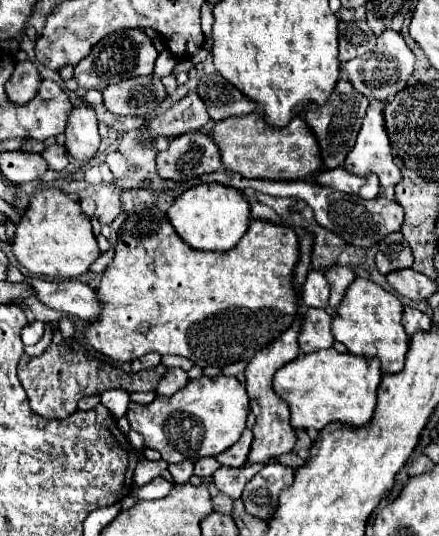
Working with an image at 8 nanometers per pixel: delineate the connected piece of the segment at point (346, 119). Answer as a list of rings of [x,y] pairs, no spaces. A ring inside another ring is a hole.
[[[338,81],[334,93],[330,95],[326,107],[326,111],[318,111],[318,107],[310,107],[304,113],[304,121],[308,123],[308,127],[314,131],[318,145],[320,145],[320,155],[322,155],[322,163],[326,169],[334,169],[340,167],[346,161],[346,155],[350,153],[350,147],[354,147],[362,119],[366,115],[368,109],[368,99],[362,97],[362,93],[358,93],[348,81]]]

